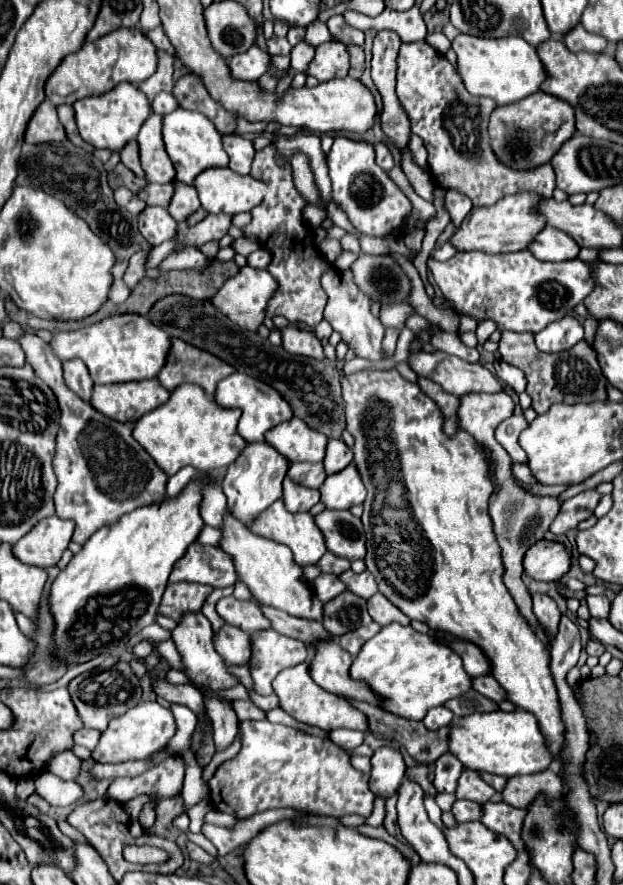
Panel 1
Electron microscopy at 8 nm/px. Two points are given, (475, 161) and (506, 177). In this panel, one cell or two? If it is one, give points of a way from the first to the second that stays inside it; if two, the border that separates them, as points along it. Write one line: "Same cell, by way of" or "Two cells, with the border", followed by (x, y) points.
Same cell, by way of (491, 166)

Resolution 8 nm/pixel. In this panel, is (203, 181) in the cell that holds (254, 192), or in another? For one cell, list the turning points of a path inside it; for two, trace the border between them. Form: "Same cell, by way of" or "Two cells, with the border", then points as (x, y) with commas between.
Same cell, by way of (229, 188)

